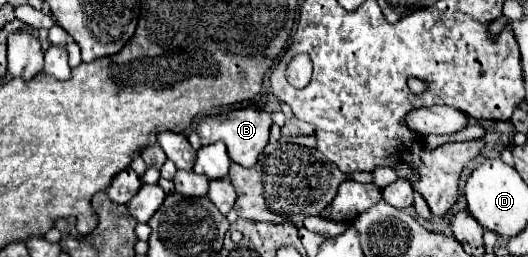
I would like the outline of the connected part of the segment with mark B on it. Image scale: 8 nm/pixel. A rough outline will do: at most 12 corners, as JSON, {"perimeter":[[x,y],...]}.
{"perimeter":[[247,106],[201,120],[203,144],[225,142],[229,158],[253,166],[273,120]]}

